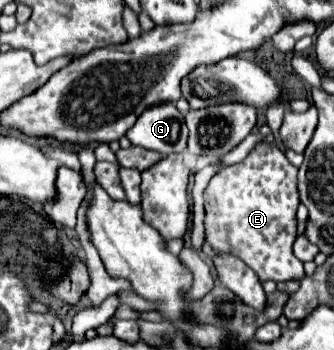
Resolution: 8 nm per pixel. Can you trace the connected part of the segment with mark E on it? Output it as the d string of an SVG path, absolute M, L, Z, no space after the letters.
M260 142L242 162L220 170L204 190L204 210L206 210L206 236L214 250L228 252L244 260L260 278L260 282L288 282L302 280L304 266L292 254L292 244L298 236L296 230L296 208L300 204L298 188L296 188L298 168L288 162L288 158L278 150L278 146L270 146L268 142Z

